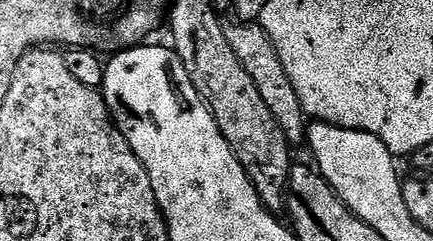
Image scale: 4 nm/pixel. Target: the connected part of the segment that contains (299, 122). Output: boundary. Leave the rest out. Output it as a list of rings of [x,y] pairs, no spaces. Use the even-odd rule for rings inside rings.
[[[240,22],[235,25],[228,24],[224,28],[226,40],[230,40],[230,48],[234,48],[234,56],[238,56],[250,80],[254,80],[254,88],[258,88],[266,108],[270,108],[270,116],[278,120],[278,128],[282,128],[289,144],[303,143],[306,138],[306,115],[298,100],[298,92],[294,92],[294,84],[290,84],[290,76],[286,76],[286,68],[282,68],[282,60],[270,36],[259,24]]]

